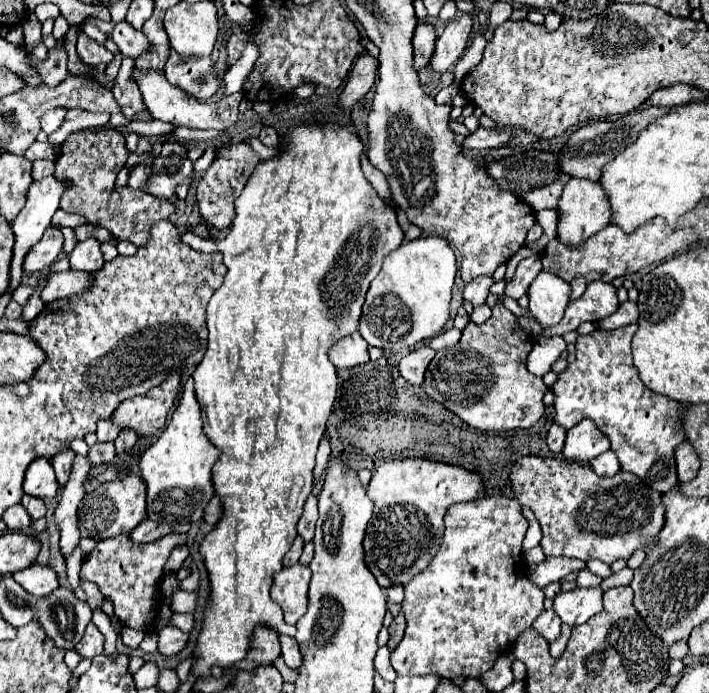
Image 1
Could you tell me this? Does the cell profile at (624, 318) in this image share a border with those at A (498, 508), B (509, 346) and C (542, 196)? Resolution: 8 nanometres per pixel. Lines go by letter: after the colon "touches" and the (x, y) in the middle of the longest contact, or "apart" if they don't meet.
A: apart
B: apart
C: apart

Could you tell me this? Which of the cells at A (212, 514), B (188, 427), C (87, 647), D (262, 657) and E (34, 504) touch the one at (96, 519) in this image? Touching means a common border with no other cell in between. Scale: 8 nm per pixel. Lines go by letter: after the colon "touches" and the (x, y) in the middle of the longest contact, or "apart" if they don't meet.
A: apart
B: touches (146, 492)
C: apart
D: apart
E: apart

